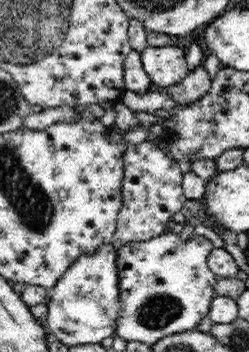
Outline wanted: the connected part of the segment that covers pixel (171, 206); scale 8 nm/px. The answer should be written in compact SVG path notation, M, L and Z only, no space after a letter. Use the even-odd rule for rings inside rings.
M148 141L142 144L129 144L123 156L125 171L123 176L123 205L118 213L117 229L112 237L112 246L118 250L127 243L145 242L166 232L172 224L172 216L185 212L182 166L164 155L160 149Z

